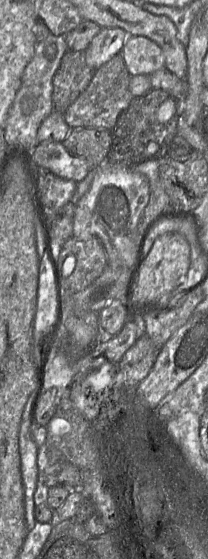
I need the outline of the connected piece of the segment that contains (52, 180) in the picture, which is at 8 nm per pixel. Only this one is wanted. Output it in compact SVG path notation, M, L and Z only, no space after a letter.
M35 168L40 200L45 208L45 216L51 219L54 212L71 202L77 189L77 182L46 173L44 168Z

